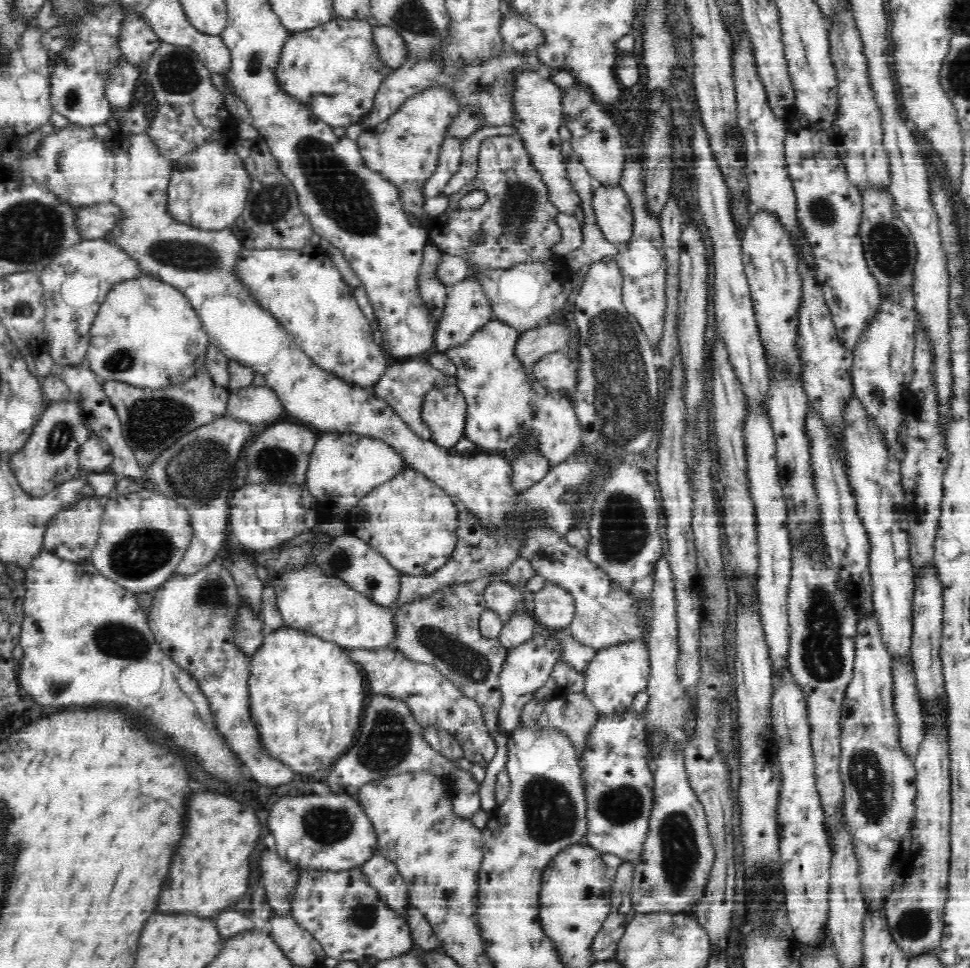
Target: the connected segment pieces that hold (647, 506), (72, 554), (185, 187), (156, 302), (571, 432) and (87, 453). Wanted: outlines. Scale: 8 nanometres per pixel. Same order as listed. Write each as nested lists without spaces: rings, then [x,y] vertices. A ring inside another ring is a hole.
[[[624,462],[620,464],[619,475],[609,480],[593,504],[593,517],[589,522],[592,540],[585,554],[622,586],[648,595],[656,580],[658,562],[664,557],[664,544],[658,530],[660,508],[656,490],[636,464]]]
[[[95,496],[91,501],[86,501],[85,504],[72,505],[65,511],[61,510],[52,514],[50,520],[46,522],[46,530],[42,536],[43,548],[70,562],[78,564],[90,562],[94,547],[97,545],[106,502],[108,502],[108,498]]]
[[[226,139],[205,142],[173,164],[167,210],[183,225],[205,230],[226,229],[245,209],[250,188],[250,174],[235,146]]]
[[[150,277],[135,278],[121,282],[112,289],[102,305],[91,330],[92,342],[88,351],[89,369],[104,381],[125,382],[132,386],[150,387],[170,386],[183,382],[194,370],[205,364],[209,333],[201,321],[199,312],[194,309],[186,295],[175,286]]]
[[[548,390],[548,394],[541,396],[537,394],[537,420],[532,424],[536,429],[537,448],[540,454],[548,460],[550,465],[556,465],[571,456],[576,448],[578,448],[582,429],[579,428],[578,419],[574,412],[574,405],[571,400],[566,397],[558,396],[558,393],[552,393]]]
[[[92,434],[88,442],[79,452],[79,466],[84,473],[100,473],[108,471],[114,455],[110,443],[96,434]]]

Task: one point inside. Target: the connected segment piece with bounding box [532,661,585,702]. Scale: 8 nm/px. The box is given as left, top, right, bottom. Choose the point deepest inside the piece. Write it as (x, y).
(567, 680)

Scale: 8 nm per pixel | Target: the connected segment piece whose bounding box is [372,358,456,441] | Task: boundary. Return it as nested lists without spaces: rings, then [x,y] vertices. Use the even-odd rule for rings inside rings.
[[[409,358],[401,361],[391,361],[384,370],[384,374],[378,378],[372,387],[373,393],[384,402],[390,403],[395,413],[406,421],[414,436],[421,441],[430,441],[430,430],[422,424],[420,412],[422,408],[422,398],[431,388],[438,388],[444,384],[455,384],[456,377],[444,375],[440,370],[432,367],[427,360]]]

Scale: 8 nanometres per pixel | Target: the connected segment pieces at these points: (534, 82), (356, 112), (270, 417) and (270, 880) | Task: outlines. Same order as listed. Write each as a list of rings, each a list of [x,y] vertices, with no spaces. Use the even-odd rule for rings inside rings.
[[[522,73],[517,80],[514,104],[517,108],[516,136],[521,139],[534,160],[534,167],[550,186],[550,197],[560,212],[573,214],[581,203],[568,183],[565,165],[560,153],[560,135],[558,130],[564,125],[565,116],[563,91],[556,83],[542,79],[536,73]]]
[[[336,18],[317,29],[291,33],[282,49],[278,82],[330,126],[344,128],[358,123],[372,108],[376,91],[390,73],[375,56],[372,34],[373,26],[368,21]]]
[[[253,383],[231,393],[227,414],[250,424],[266,426],[276,423],[278,418],[282,420],[287,412],[278,393],[269,384],[255,386]]]
[[[264,850],[262,853],[262,884],[268,894],[273,914],[279,917],[291,914],[292,899],[298,882],[295,865],[282,859],[277,853]]]

